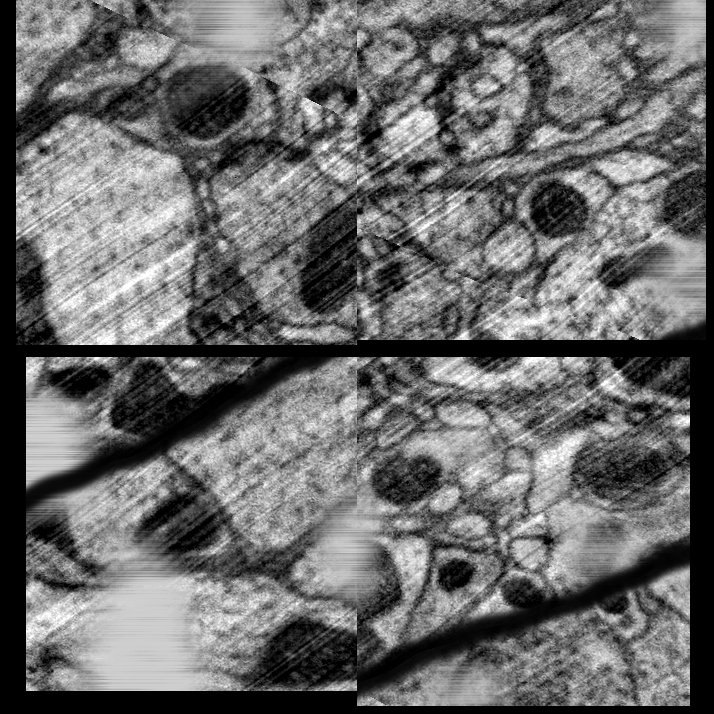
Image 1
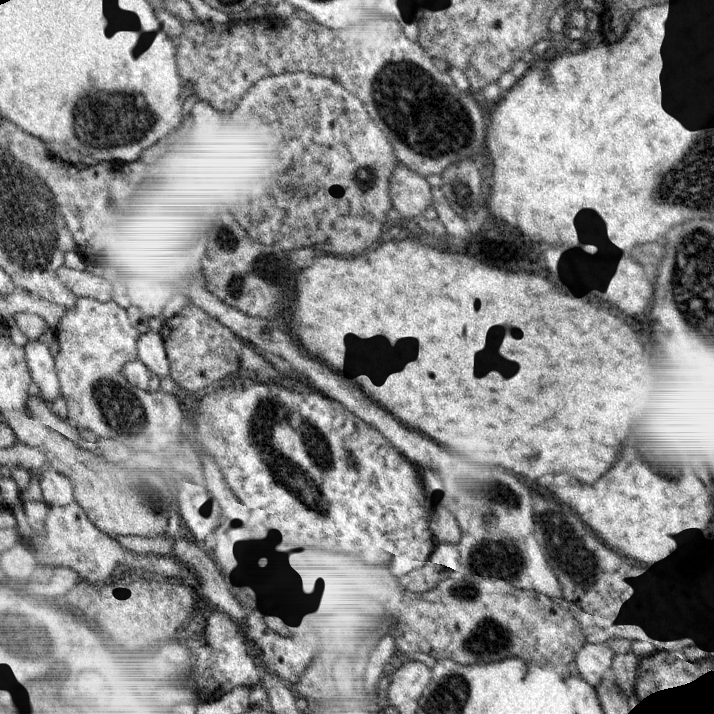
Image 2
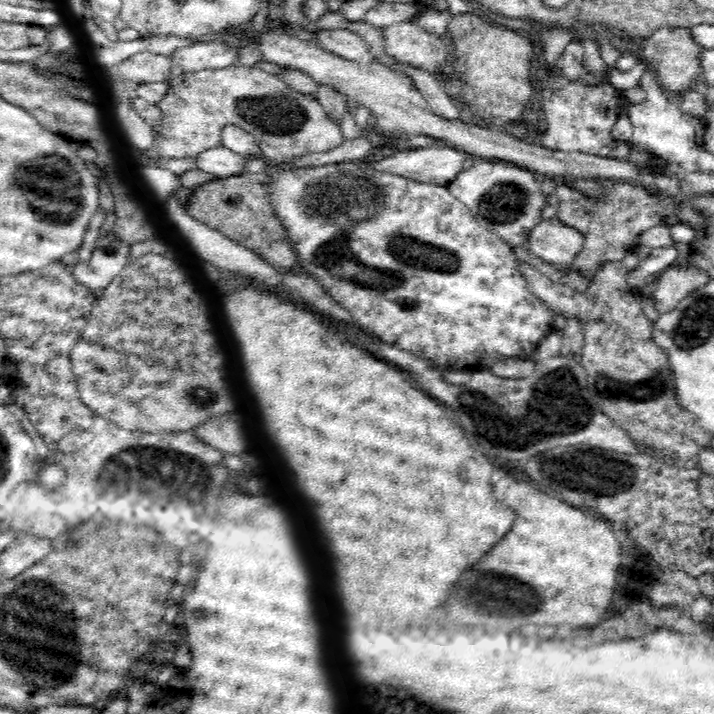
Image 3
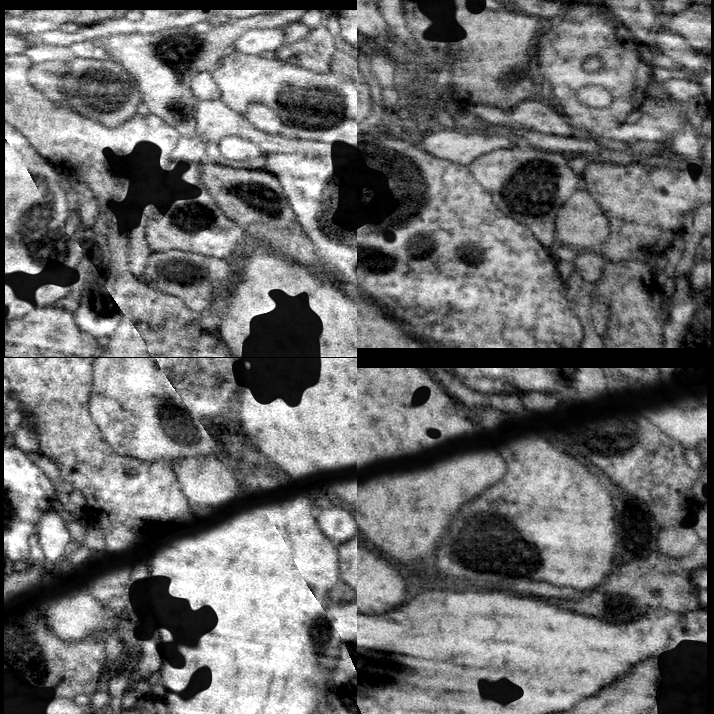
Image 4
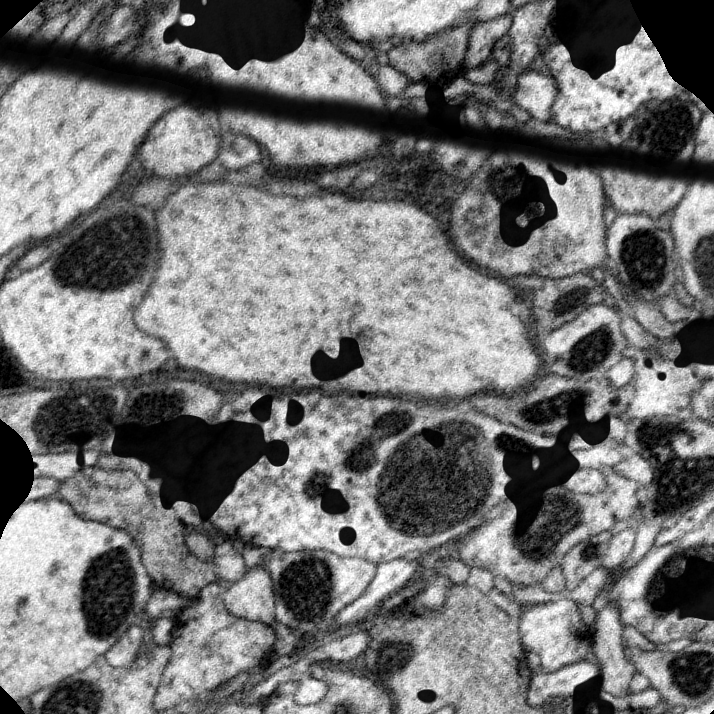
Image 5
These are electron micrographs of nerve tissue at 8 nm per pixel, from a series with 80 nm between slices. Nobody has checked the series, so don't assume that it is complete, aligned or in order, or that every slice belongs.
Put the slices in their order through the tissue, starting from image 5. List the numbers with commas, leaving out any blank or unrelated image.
5, 4, 1, 3, 2

